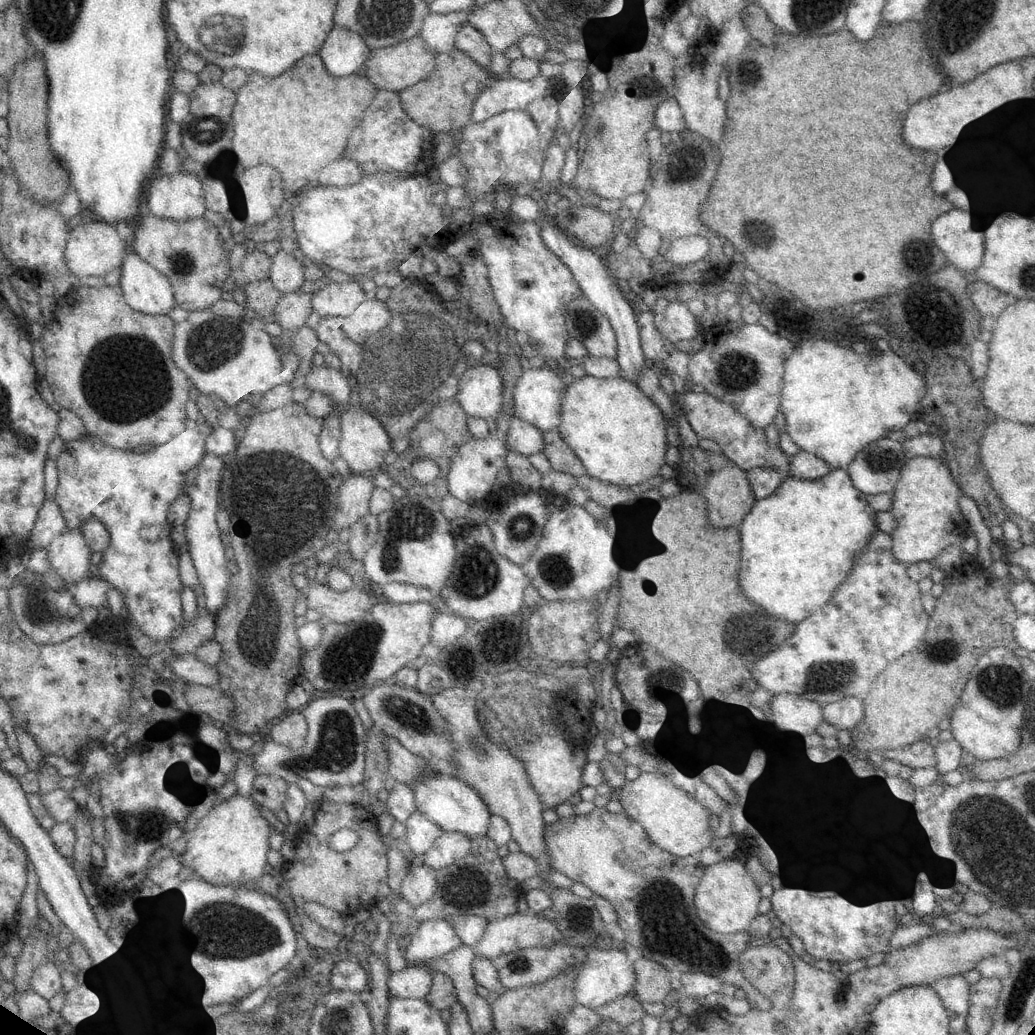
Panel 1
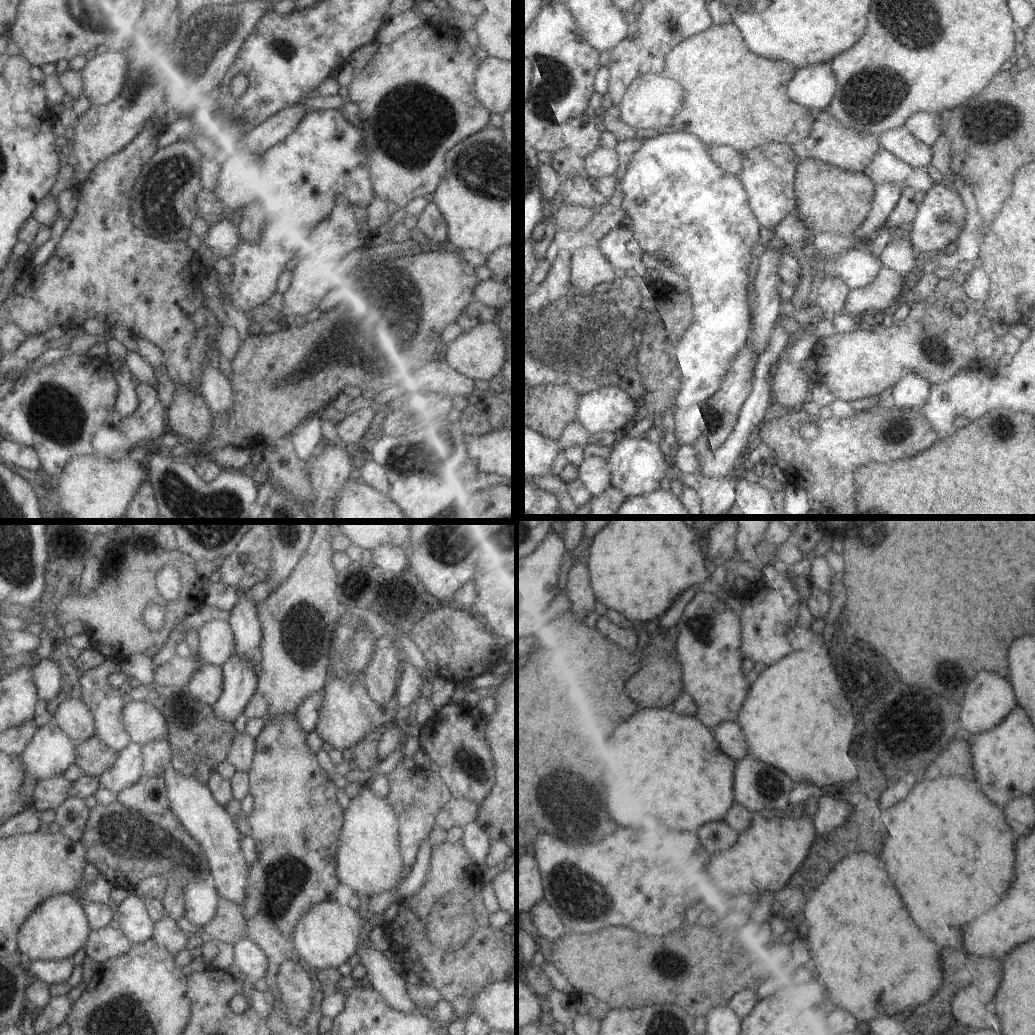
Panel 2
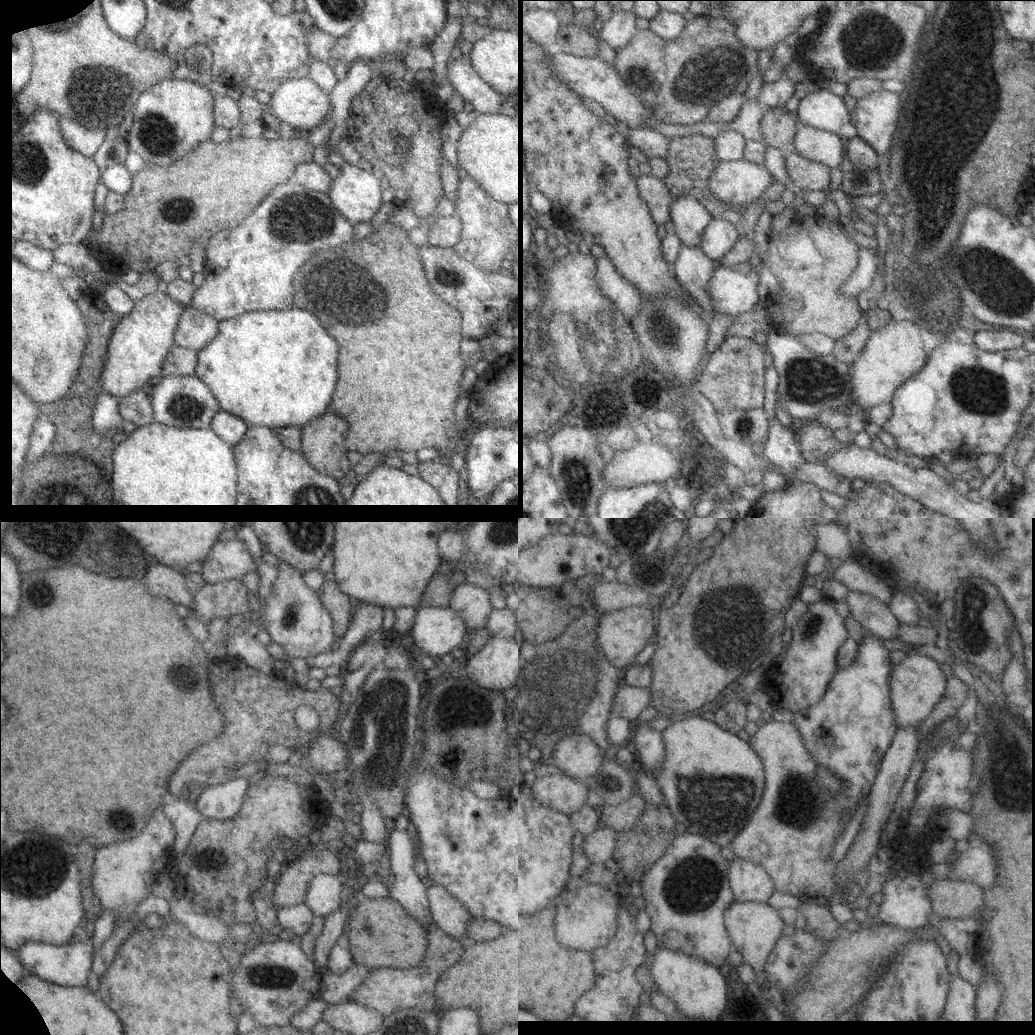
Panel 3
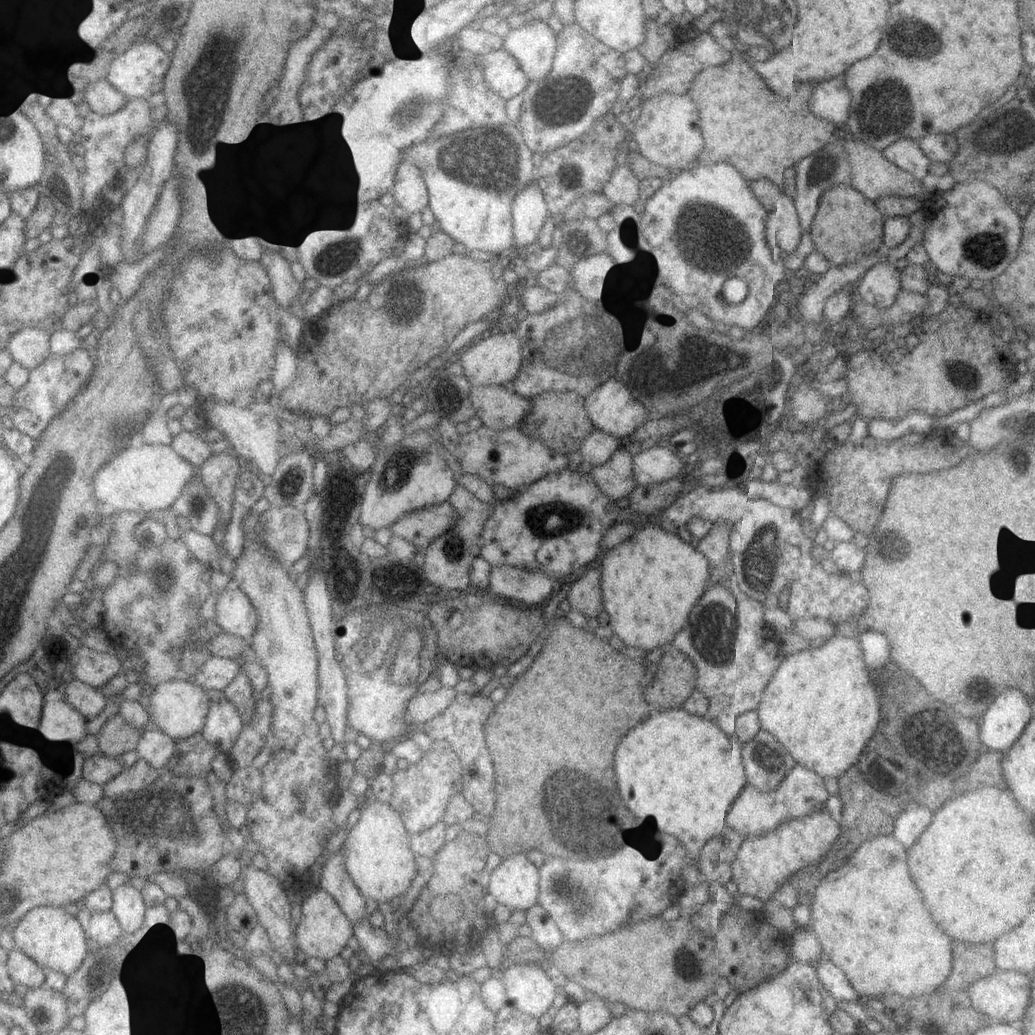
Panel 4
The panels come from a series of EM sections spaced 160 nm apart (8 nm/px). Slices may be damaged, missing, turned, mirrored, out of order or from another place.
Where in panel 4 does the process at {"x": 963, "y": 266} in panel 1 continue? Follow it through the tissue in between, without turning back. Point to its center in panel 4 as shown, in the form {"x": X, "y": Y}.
{"x": 1005, "y": 719}

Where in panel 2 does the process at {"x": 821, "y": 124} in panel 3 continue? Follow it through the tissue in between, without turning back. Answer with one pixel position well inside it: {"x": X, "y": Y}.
{"x": 53, "y": 752}

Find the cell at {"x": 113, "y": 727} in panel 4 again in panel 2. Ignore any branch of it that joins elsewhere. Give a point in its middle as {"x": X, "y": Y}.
{"x": 92, "y": 757}

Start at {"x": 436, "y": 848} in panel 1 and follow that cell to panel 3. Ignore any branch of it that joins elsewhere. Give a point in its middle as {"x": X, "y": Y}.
{"x": 720, "y": 235}

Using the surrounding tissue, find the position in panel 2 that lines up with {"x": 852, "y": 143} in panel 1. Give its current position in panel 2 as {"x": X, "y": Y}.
{"x": 995, "y": 553}

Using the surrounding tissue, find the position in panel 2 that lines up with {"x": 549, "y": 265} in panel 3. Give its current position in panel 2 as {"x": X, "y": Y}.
{"x": 374, "y": 748}

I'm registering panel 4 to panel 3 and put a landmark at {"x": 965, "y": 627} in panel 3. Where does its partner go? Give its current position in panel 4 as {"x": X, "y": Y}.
{"x": 188, "y": 192}

